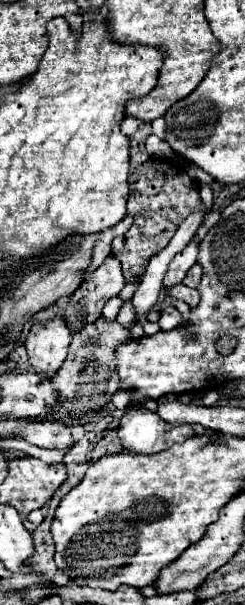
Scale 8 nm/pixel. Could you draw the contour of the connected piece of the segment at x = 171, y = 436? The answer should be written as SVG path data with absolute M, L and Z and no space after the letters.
M127 409L119 423L121 445L131 453L159 453L191 435L191 425L169 425L149 409Z

